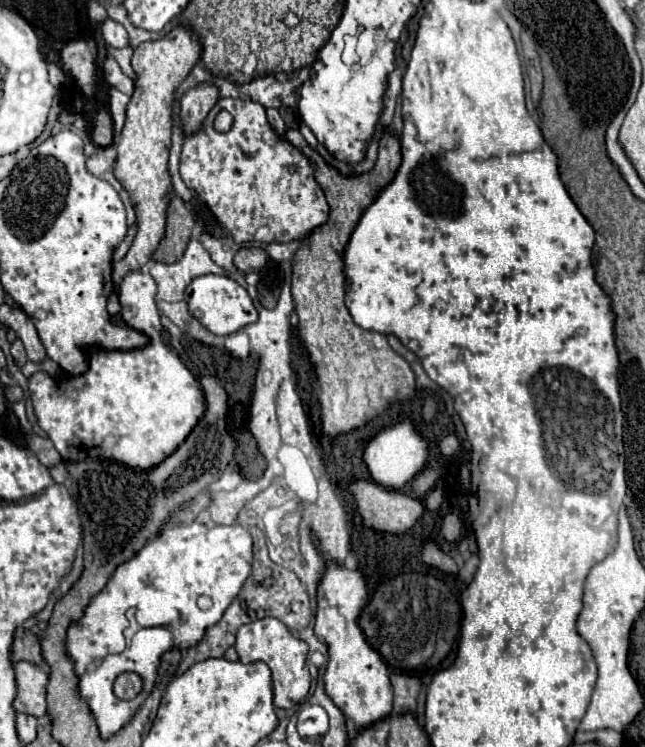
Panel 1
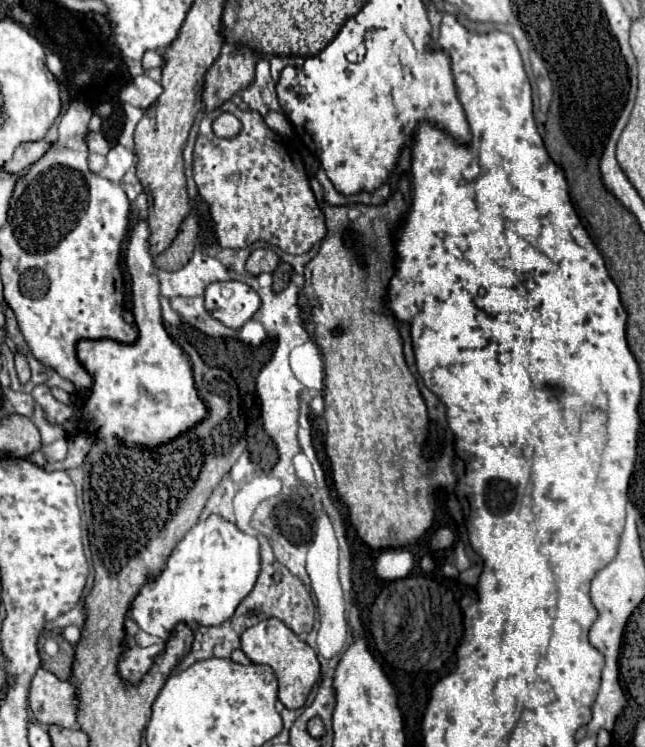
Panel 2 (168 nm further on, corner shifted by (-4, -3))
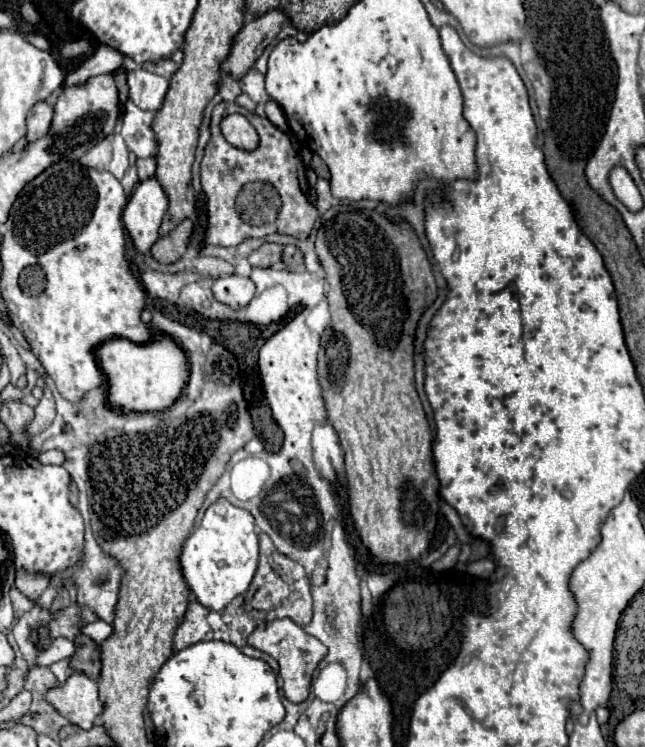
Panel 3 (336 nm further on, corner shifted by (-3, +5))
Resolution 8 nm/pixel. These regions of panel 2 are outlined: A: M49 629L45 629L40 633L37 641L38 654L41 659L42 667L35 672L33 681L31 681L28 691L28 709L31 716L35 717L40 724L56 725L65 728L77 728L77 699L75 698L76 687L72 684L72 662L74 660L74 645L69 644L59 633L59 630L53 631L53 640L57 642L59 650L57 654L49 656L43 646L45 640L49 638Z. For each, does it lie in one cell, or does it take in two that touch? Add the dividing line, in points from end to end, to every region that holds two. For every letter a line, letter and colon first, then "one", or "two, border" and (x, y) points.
A: two, border (41, 667), (51, 671), (60, 679), (70, 680)

